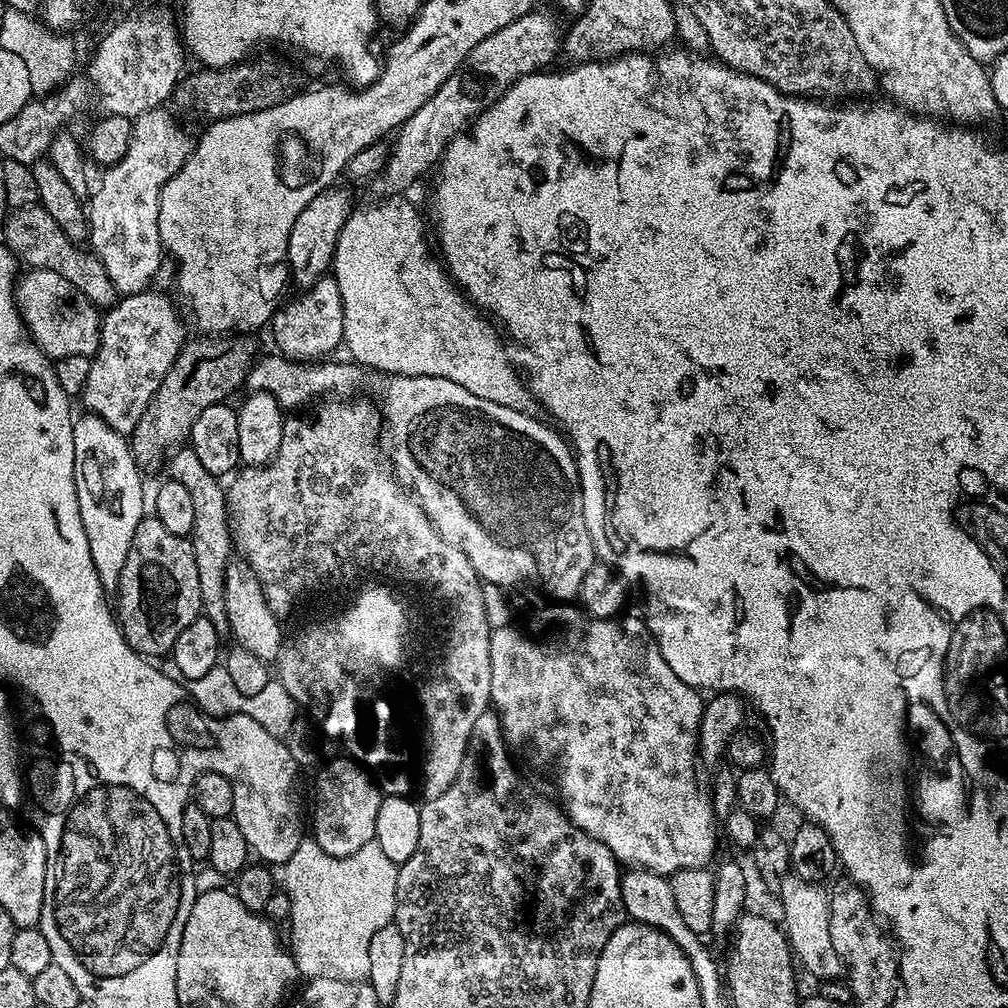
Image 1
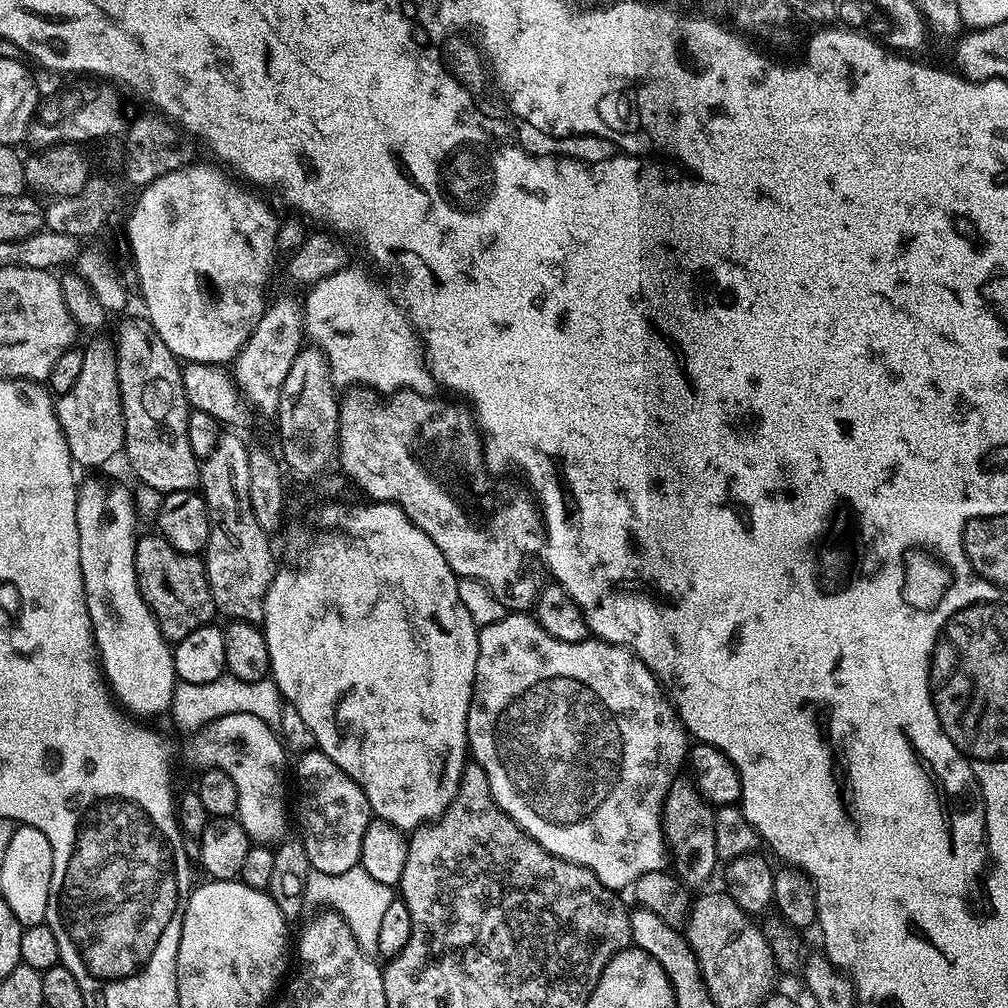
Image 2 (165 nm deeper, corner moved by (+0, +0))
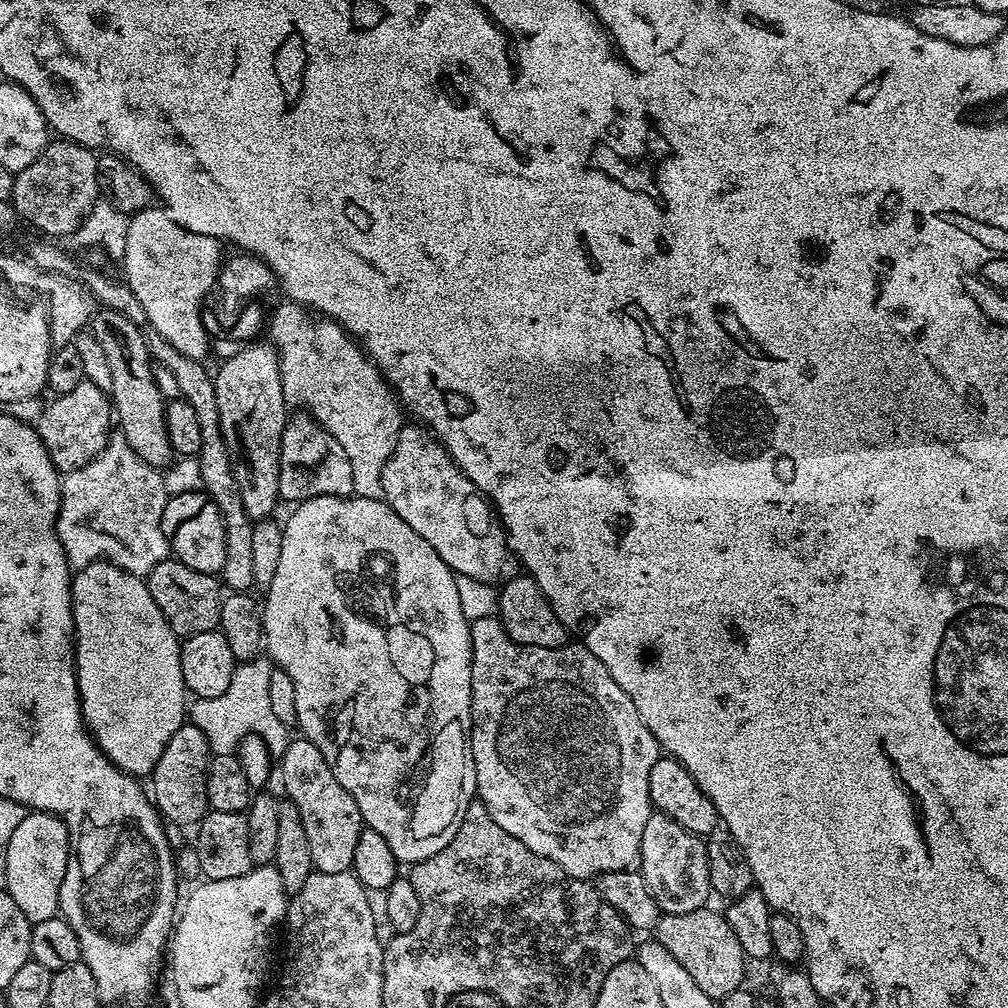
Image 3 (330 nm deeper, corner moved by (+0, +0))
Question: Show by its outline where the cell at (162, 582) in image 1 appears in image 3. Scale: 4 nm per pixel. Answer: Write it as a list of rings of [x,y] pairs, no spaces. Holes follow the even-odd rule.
[[[169,558],[150,569],[146,583],[150,590],[150,598],[158,602],[158,610],[162,610],[170,630],[174,630],[177,638],[206,634],[219,629],[222,584],[216,576],[190,570],[190,566],[186,566],[180,560]]]

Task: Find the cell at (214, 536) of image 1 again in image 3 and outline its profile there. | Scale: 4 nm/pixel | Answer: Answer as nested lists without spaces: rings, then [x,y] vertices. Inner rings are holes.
[[[100,306],[92,315],[90,334],[106,350],[106,359],[110,362],[110,399],[114,409],[114,420],[119,435],[151,468],[167,469],[173,463],[174,453],[170,438],[166,434],[164,405],[166,399],[159,392],[153,376],[154,361],[148,353],[148,343],[144,340],[145,331],[141,325],[130,322],[124,314]]]

